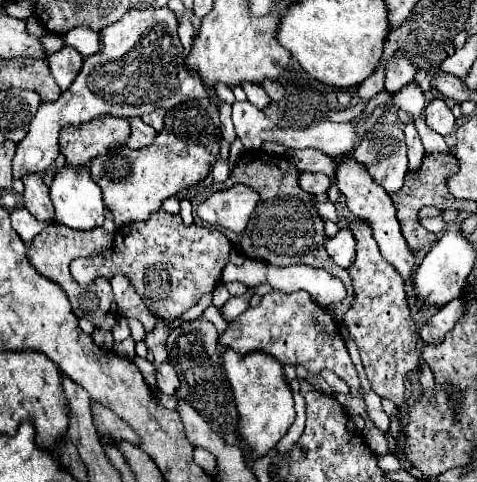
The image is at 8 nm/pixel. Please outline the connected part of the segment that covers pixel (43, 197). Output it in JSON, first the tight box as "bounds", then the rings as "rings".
{"bounds":[21,173,55,223],"rings":[[[29,173],[25,175],[25,179],[21,179],[25,185],[23,191],[23,201],[27,211],[39,221],[39,223],[47,223],[47,221],[55,221],[53,215],[53,203],[49,197],[49,187],[43,183],[39,173]]]}

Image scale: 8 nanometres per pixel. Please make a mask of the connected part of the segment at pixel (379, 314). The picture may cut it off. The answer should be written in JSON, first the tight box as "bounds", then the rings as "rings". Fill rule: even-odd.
{"bounds":[343,217,421,407],"rings":[[[353,217],[349,223],[349,231],[357,241],[357,257],[353,265],[349,265],[347,269],[355,297],[351,307],[343,315],[343,321],[359,347],[371,389],[379,397],[385,397],[399,407],[403,405],[407,375],[411,375],[421,367],[421,359],[417,351],[417,341],[419,341],[417,325],[411,319],[407,293],[405,293],[405,279],[401,279],[399,271],[393,269],[391,263],[381,257],[379,247],[373,239],[373,231],[365,221]]]}

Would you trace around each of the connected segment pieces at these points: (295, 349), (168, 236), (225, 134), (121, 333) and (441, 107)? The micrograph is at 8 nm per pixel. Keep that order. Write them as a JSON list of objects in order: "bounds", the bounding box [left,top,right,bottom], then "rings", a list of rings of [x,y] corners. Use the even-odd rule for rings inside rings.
[{"bounds":[219,291,359,389],"rings":[[[271,291],[261,299],[261,303],[253,309],[247,309],[237,319],[229,323],[225,333],[219,335],[219,343],[225,349],[237,353],[253,353],[263,351],[275,357],[279,363],[303,365],[309,373],[321,373],[323,369],[339,375],[349,387],[359,389],[359,377],[347,353],[343,337],[337,333],[337,325],[331,319],[329,311],[321,305],[315,305],[307,291],[281,293]]]},{"bounds":[71,211,231,321],"rings":[[[157,211],[147,221],[119,227],[115,231],[113,251],[107,257],[75,259],[71,263],[71,275],[77,283],[89,285],[97,277],[111,279],[123,273],[155,317],[175,321],[181,313],[197,305],[201,295],[215,289],[229,261],[229,253],[231,241],[221,231],[195,223],[185,225],[181,215]]]},{"bounds":[219,102,236,145],"rings":[[[221,102],[219,105],[220,111],[220,129],[222,133],[222,138],[226,140],[230,145],[236,139],[236,133],[233,127],[233,122],[231,118],[232,107],[226,102]]]},{"bounds":[113,317,131,341],"rings":[[[119,317],[119,321],[117,321],[117,325],[113,327],[113,337],[115,337],[115,341],[123,341],[123,339],[127,339],[131,333],[129,333],[129,325],[127,325],[127,319],[125,317]]]},{"bounds":[425,99,455,135],"rings":[[[433,99],[427,107],[425,107],[425,123],[429,129],[433,129],[439,135],[449,135],[455,127],[455,117],[451,113],[451,109],[445,105],[443,99]]]}]

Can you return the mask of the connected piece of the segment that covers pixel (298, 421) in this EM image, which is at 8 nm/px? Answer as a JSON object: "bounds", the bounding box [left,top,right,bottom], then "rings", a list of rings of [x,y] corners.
{"bounds":[276,381,306,457],"rings":[[[298,381],[293,386],[293,399],[295,403],[296,418],[288,432],[277,444],[276,450],[282,457],[286,457],[295,442],[301,437],[306,422],[306,403],[299,392]]]}

